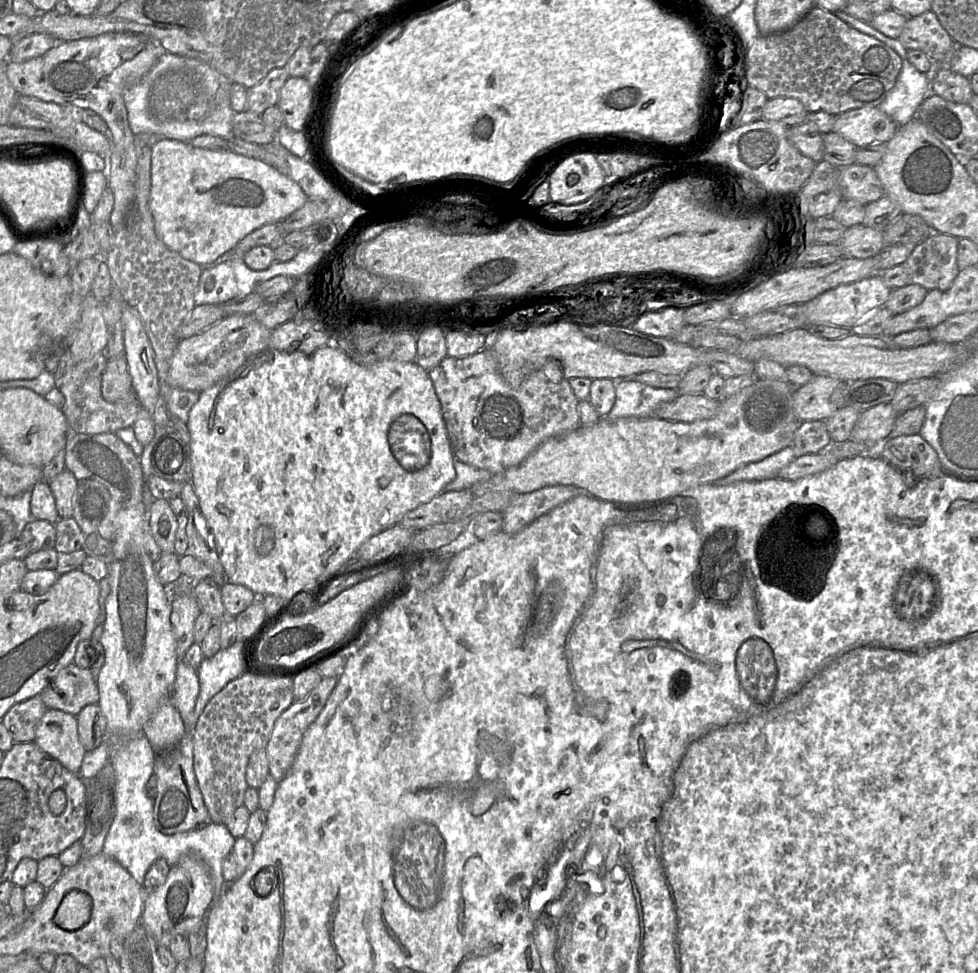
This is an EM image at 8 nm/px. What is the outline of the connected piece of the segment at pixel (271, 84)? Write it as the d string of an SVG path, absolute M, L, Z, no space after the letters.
M285 67L271 70L256 85L247 88L247 111L262 114L268 107L277 105L280 90L289 78Z

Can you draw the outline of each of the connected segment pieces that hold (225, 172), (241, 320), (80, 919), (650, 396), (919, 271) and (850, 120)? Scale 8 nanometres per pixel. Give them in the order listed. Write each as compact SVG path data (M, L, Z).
M160 139L151 146L151 186L149 196L149 209L154 219L154 228L159 238L172 251L177 252L183 258L195 262L202 267L212 265L219 257L231 250L242 238L255 229L269 223L280 222L290 214L301 208L308 197L300 185L279 172L270 164L237 154L228 150L209 150L192 146L189 141L176 139Z
M235 314L191 337L181 339L170 361L167 384L184 390L201 393L217 382L233 375L249 359L268 348L271 330L262 325L253 314Z
M71 891L59 905L54 922L60 928L72 931L84 926L91 915L91 897L82 891Z
M631 379L614 381L615 404L608 416L604 417L610 420L623 417L652 417L660 404L670 402L678 396L677 389L655 388Z
M932 233L916 244L913 252L902 263L910 278L910 283L919 284L928 291L947 290L959 273L957 264L958 239L952 235Z
M878 107L849 110L835 117L833 132L852 142L857 148L887 143L899 126Z

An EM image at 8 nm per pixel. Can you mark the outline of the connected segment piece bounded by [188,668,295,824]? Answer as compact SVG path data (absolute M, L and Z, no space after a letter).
M255 668L230 681L205 706L196 724L188 728L193 737L193 769L208 810L210 822L226 824L234 811L244 805L245 791L249 787L246 781L246 768L250 755L259 749L266 749L275 721L281 713L295 701L293 679L286 674Z

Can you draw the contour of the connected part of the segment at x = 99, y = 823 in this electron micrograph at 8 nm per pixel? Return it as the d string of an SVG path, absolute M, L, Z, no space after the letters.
M109 761L94 777L84 780L86 815L85 831L80 840L82 857L102 852L116 813L115 784L115 771Z

